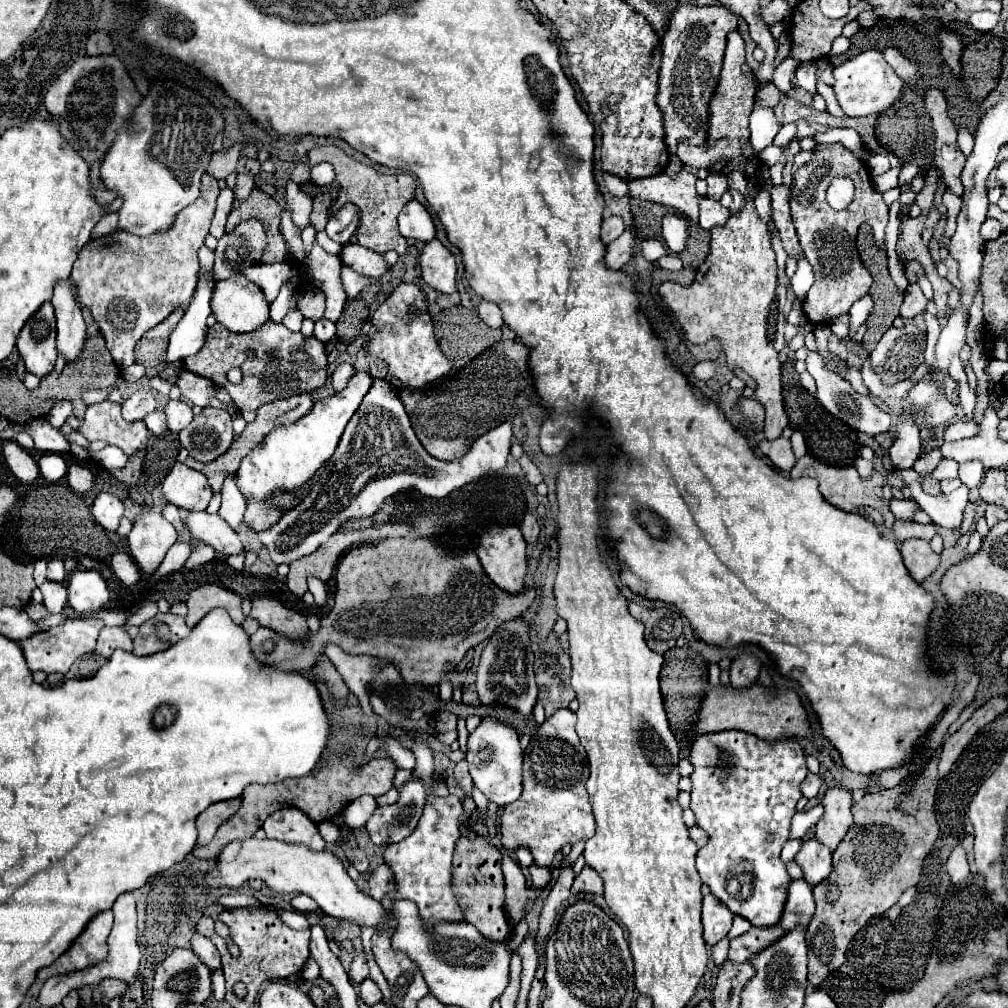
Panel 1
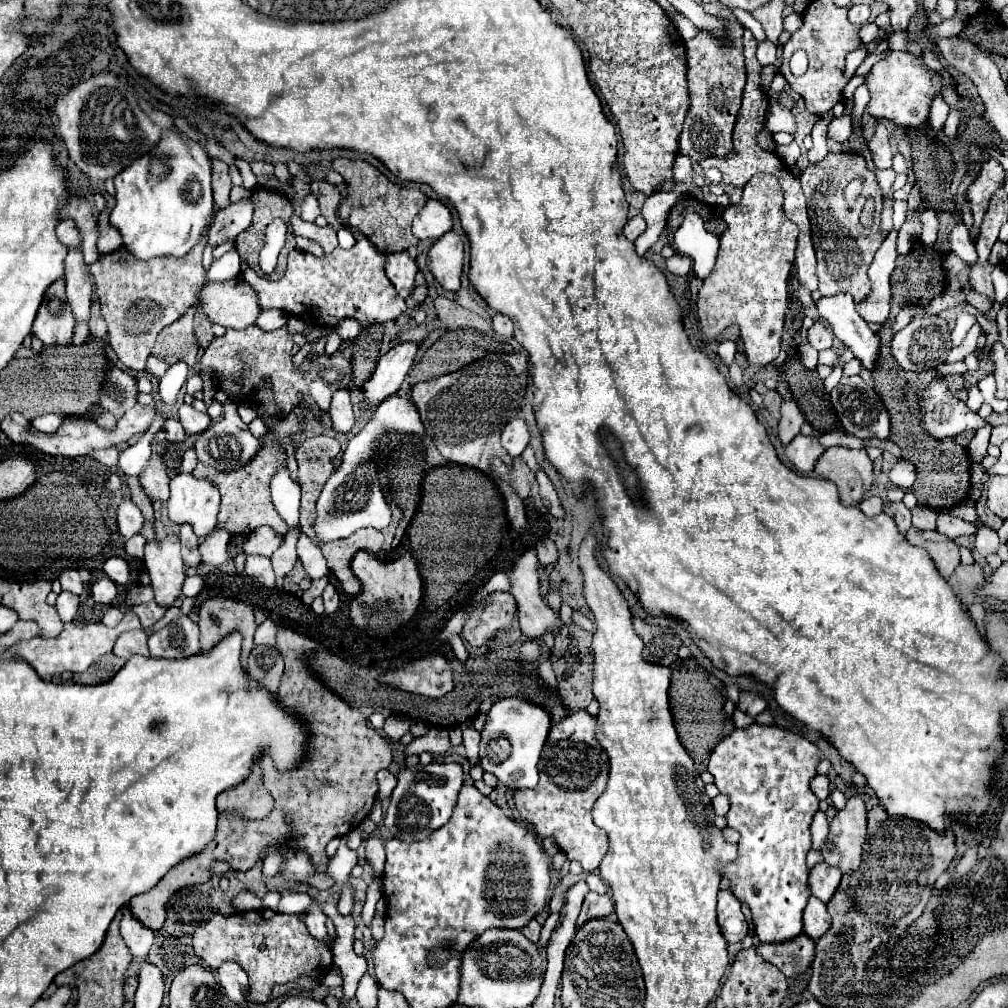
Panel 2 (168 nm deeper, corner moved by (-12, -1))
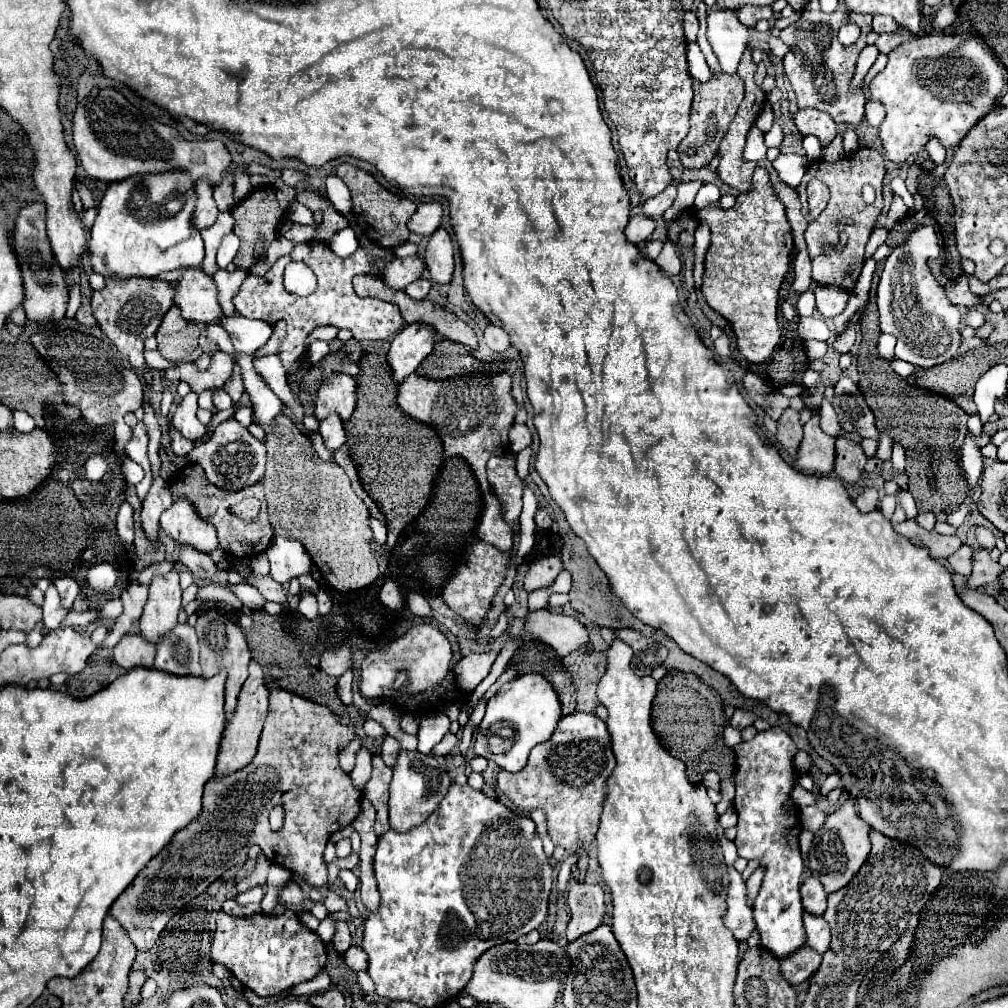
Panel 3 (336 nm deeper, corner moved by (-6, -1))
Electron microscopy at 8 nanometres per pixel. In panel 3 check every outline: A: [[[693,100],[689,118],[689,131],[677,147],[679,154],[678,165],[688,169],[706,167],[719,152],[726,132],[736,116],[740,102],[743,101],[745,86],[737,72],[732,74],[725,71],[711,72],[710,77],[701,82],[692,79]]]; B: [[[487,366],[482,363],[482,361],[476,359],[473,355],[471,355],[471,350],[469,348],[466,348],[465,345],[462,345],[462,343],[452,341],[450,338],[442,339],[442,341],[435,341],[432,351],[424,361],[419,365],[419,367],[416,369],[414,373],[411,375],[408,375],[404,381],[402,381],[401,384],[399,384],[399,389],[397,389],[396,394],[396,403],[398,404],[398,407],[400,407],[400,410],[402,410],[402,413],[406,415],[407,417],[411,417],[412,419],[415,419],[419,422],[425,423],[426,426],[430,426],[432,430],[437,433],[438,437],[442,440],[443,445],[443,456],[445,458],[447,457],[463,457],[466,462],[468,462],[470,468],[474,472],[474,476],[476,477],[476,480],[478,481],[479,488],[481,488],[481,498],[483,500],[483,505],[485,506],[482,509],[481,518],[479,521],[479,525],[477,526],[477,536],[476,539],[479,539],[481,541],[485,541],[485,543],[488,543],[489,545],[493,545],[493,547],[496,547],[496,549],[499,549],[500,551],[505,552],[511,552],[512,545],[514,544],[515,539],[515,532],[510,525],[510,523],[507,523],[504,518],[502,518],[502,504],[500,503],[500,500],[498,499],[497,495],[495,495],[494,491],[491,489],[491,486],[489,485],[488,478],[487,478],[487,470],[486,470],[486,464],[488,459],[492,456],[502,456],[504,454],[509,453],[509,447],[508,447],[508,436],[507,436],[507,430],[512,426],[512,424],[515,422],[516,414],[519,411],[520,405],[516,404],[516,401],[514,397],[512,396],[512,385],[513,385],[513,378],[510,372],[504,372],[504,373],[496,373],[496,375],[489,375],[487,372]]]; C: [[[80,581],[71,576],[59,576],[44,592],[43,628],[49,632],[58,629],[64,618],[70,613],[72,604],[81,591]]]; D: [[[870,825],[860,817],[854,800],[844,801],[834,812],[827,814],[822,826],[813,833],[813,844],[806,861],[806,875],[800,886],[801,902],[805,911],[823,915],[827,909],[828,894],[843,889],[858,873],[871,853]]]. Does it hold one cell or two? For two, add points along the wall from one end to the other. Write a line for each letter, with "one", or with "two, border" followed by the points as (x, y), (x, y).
A: one
B: two, border (486, 371), (473, 371), (443, 379), (432, 379), (414, 372)
C: two, border (53, 583), (62, 603), (70, 609)
D: two, border (808, 873), (815, 875), (828, 893)

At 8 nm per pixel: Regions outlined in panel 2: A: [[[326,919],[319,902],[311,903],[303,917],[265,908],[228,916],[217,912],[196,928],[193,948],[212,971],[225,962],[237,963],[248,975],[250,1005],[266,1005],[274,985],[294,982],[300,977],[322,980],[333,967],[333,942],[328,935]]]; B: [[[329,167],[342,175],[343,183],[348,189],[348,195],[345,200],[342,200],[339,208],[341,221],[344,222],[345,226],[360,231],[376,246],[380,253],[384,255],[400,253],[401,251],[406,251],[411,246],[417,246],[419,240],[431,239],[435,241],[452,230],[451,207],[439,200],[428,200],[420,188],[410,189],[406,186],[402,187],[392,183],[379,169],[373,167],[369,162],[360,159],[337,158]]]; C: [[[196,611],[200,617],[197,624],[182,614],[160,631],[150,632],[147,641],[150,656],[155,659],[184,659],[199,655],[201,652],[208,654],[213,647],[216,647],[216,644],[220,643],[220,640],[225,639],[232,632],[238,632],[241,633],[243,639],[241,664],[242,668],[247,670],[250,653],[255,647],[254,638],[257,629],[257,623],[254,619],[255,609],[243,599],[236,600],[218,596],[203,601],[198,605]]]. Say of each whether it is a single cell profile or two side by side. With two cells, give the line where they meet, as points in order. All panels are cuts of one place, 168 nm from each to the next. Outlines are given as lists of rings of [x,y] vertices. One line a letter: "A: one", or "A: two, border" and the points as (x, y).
A: two, border (302, 917), (307, 931), (313, 937), (330, 946)
B: two, border (428, 200), (413, 217), (411, 223), (411, 231), (419, 239)
C: two, border (197, 624), (198, 643), (201, 651)

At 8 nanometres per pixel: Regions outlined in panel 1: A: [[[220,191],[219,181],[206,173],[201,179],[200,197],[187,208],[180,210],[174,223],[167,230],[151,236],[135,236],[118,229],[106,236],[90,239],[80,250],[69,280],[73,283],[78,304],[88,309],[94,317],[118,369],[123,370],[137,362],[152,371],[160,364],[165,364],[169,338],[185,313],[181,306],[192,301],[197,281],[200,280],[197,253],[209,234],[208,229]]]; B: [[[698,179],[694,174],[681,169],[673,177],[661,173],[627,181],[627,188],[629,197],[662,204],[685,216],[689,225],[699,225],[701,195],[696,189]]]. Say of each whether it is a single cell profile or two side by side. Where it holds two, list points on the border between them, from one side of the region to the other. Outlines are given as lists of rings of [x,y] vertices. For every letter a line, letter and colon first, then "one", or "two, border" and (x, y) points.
A: two, border (180, 307), (176, 307), (137, 340), (133, 350), (135, 361)
B: one

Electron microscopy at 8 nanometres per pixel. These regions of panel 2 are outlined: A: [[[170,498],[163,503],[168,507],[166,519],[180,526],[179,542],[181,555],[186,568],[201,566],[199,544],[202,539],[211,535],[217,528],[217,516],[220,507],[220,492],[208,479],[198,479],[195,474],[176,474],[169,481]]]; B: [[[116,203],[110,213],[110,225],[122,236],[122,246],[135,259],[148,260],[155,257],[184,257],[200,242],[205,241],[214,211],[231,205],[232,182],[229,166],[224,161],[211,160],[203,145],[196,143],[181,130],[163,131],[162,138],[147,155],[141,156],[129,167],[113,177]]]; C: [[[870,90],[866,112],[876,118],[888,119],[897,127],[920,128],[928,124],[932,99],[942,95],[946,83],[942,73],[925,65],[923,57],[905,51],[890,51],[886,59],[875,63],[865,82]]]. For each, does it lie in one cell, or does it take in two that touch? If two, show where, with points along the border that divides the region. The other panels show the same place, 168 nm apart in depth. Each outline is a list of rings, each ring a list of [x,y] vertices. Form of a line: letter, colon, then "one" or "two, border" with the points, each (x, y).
A: two, border (178, 525), (188, 524), (201, 539)
B: two, border (211, 160), (210, 185), (214, 210)
C: one

